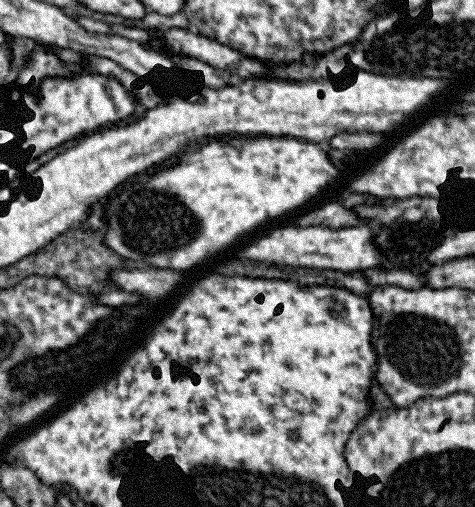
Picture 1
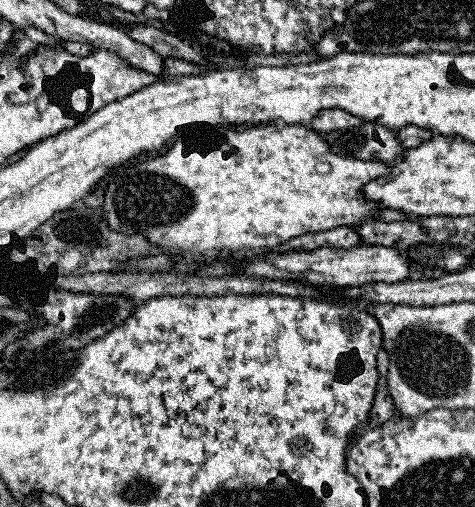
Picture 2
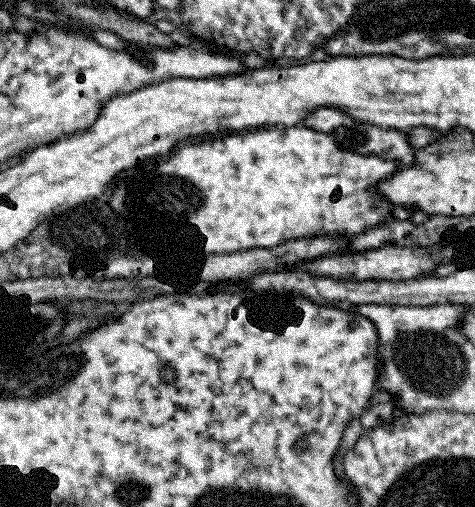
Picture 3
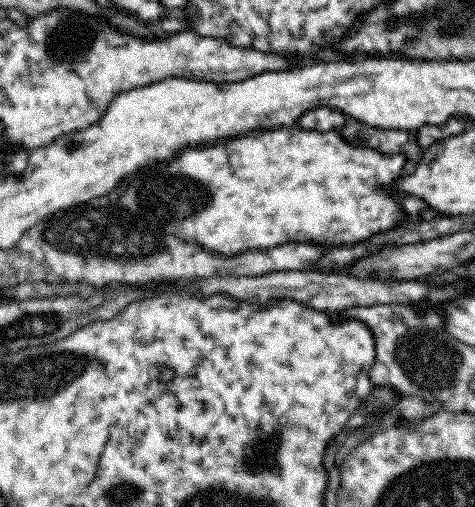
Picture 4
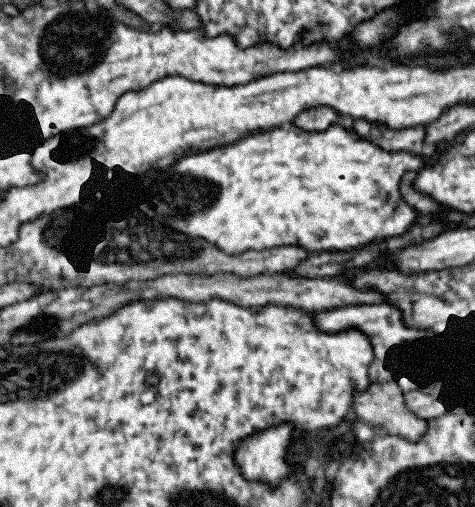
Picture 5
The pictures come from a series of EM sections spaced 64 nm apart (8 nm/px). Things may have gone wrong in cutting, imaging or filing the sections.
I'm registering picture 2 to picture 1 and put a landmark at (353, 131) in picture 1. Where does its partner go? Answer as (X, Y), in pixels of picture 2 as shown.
(337, 111)

